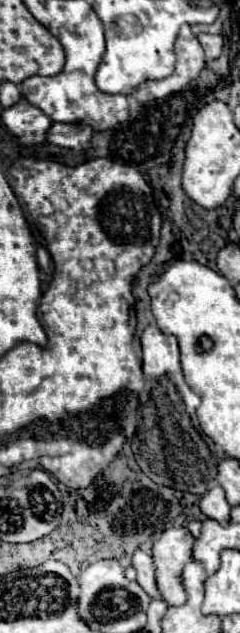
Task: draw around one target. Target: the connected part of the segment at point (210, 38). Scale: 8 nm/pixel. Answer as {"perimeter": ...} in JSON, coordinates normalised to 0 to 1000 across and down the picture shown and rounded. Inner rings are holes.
{"perimeter":[[[829,54],[821,63],[838,66],[846,79],[854,79],[854,88],[863,95],[896,95],[913,92],[921,85],[921,76],[929,76],[929,60],[921,57],[888,57],[888,54]]]}

